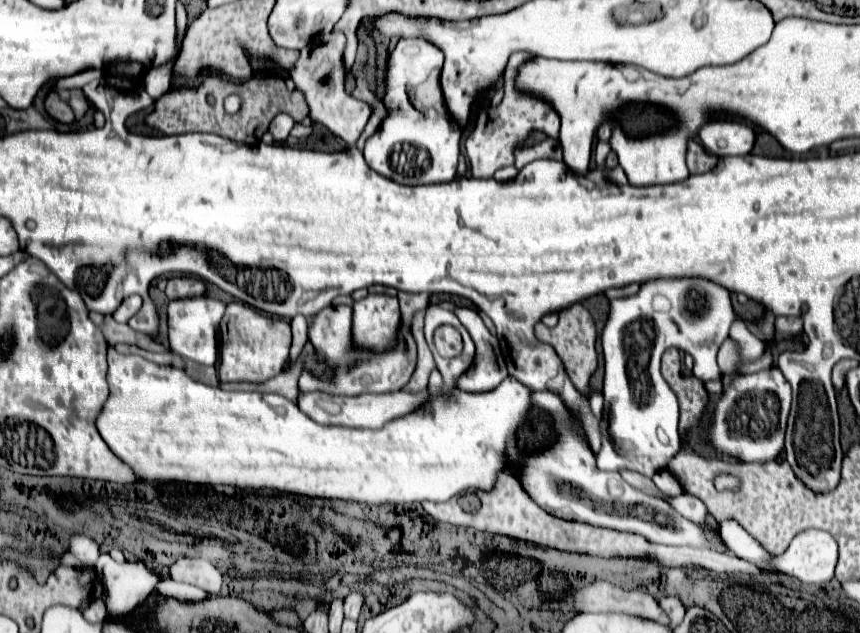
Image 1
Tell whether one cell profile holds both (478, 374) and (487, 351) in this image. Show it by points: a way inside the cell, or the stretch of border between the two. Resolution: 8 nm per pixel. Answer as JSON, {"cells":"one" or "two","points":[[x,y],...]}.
{"cells":"one","points":[[485,363]]}

